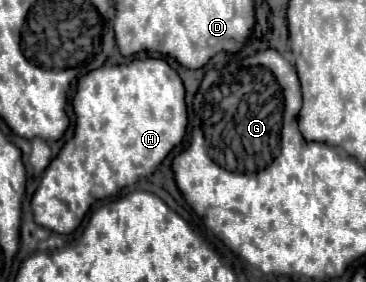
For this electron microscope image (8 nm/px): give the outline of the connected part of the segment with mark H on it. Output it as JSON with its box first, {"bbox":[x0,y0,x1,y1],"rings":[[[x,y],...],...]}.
{"bbox":[30,58,188,234],"rings":[[[134,58],[128,64],[102,66],[88,72],[78,80],[72,108],[76,114],[74,136],[50,162],[30,202],[36,224],[58,234],[72,234],[94,202],[120,192],[142,176],[150,176],[168,152],[182,142],[188,124],[182,80],[162,58]]]}

